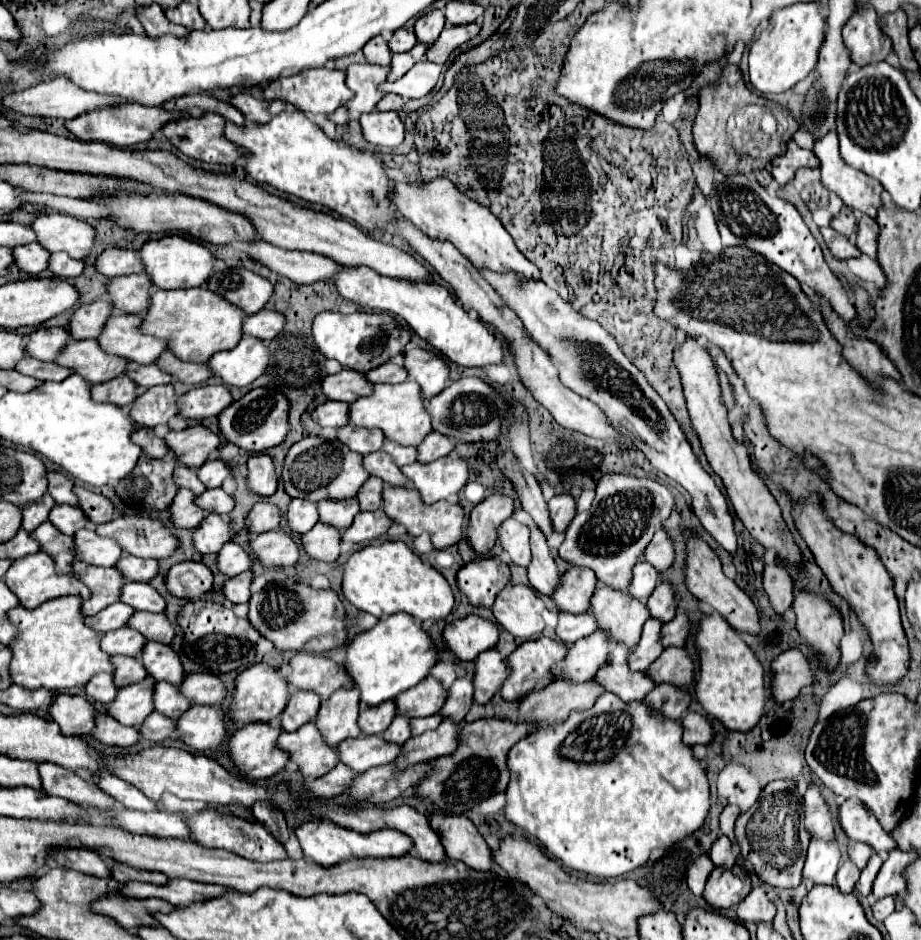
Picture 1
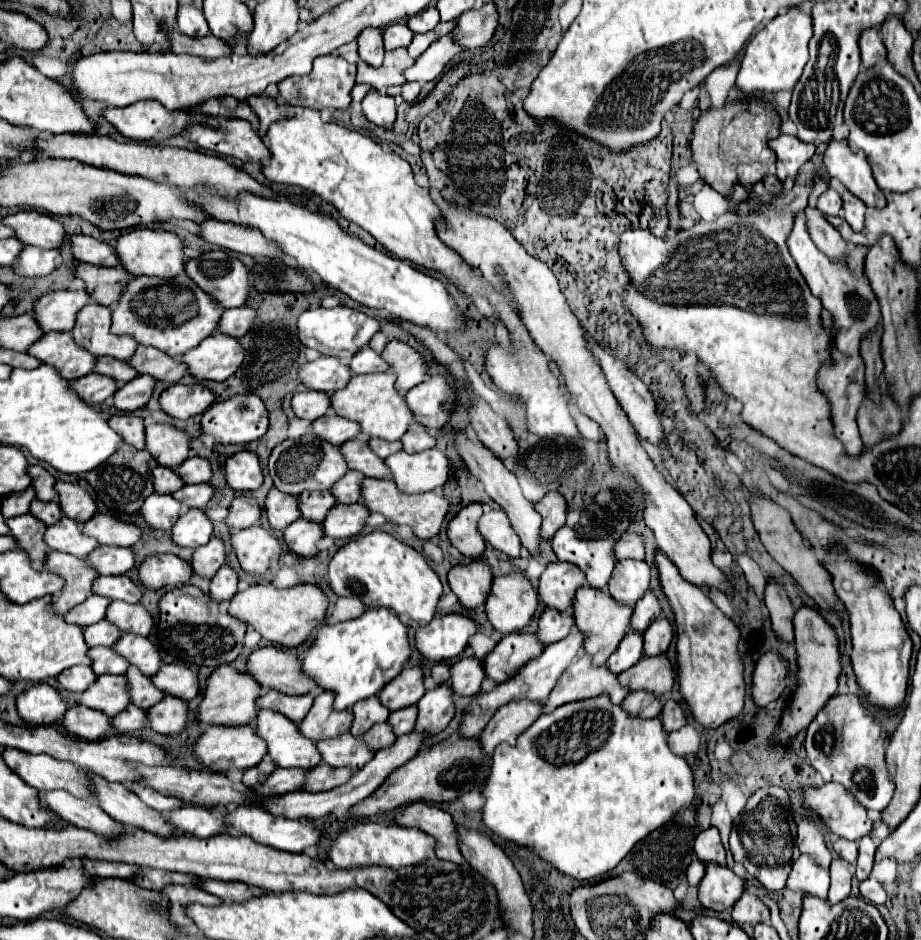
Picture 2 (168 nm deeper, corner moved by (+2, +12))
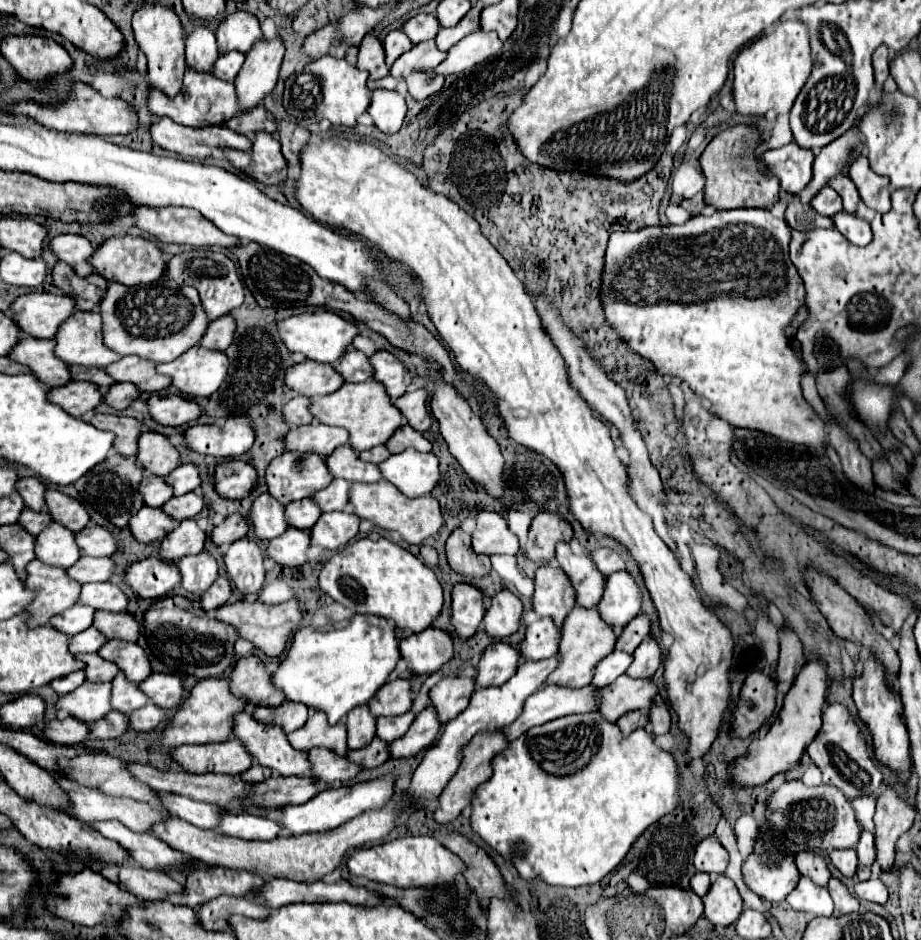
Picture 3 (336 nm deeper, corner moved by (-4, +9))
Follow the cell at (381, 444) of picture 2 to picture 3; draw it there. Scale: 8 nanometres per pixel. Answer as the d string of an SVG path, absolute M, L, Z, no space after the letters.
M379 445L379 447L373 447L373 449L369 449L369 451L361 451L359 457L361 457L363 461L369 461L369 463L375 463L375 465L377 465L377 463L381 463L383 459L389 457L389 451L387 451L385 445Z

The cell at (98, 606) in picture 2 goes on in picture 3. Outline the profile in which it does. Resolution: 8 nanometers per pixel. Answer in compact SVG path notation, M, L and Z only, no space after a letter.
M71 605L67 611L55 615L53 619L49 619L49 625L65 635L77 635L81 631L85 631L87 627L91 627L91 619L93 619L95 609L91 607L83 607L83 605Z

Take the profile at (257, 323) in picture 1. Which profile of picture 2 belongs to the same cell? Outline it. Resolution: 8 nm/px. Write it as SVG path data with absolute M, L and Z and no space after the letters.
M249 306L231 308L231 310L223 312L219 332L241 338L241 336L245 336L249 332L249 328L255 324L255 320L257 320L257 312L253 308L249 308Z

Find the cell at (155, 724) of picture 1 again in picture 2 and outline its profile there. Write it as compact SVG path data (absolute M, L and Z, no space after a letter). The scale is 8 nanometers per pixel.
M129 704L129 708L125 708L125 712L121 712L117 718L113 718L115 730L119 734L131 734L135 730L141 730L147 724L147 712L143 708L137 708L135 704Z

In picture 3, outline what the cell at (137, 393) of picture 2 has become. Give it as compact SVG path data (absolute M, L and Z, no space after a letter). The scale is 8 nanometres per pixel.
M113 383L105 391L103 401L113 409L125 409L137 397L139 397L139 389L133 383Z

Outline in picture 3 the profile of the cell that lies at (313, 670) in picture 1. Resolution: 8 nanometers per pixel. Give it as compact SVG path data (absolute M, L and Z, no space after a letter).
M247 657L235 661L229 675L229 689L237 699L255 707L277 707L283 699L275 687L271 687L271 677L265 665L257 657Z

